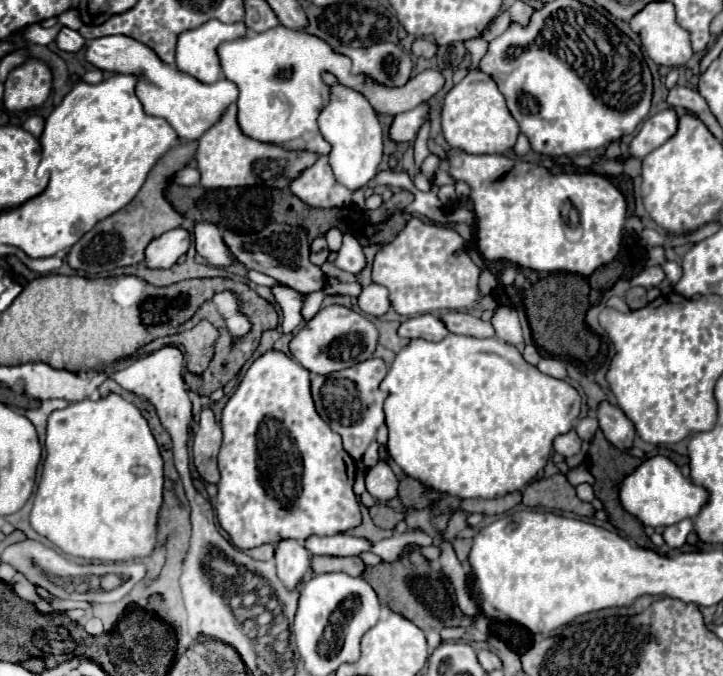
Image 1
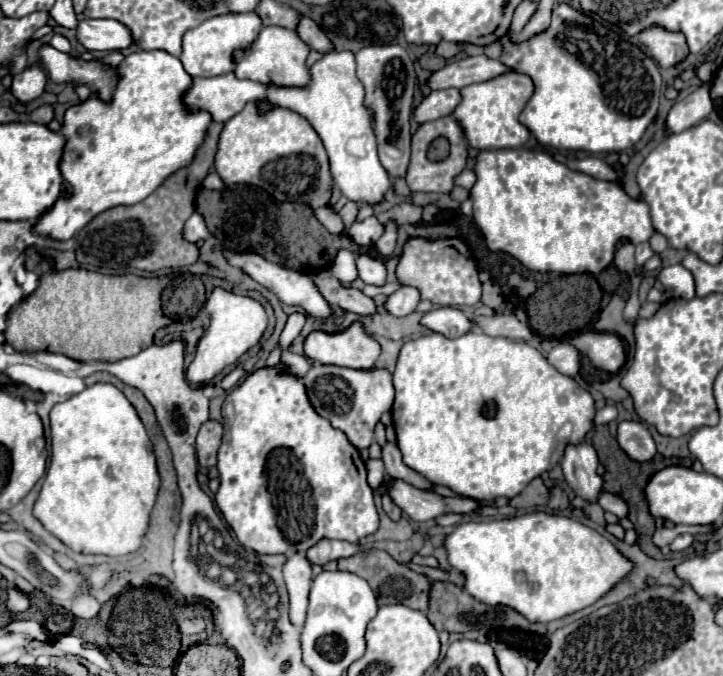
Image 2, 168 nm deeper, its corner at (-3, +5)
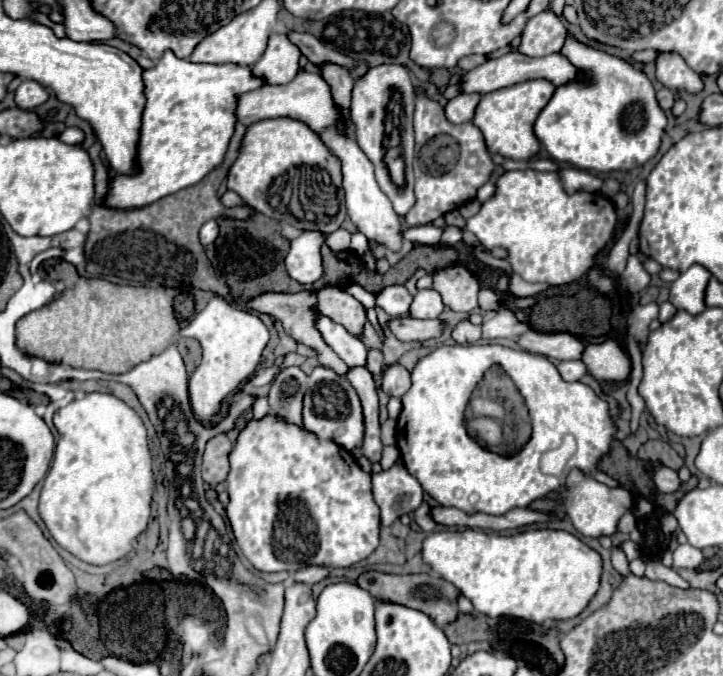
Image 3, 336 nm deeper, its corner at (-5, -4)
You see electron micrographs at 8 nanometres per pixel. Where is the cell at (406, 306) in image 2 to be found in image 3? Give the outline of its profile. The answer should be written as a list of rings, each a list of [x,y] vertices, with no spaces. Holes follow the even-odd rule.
[[[424,289],[414,295],[408,315],[412,319],[436,319],[442,313],[442,309],[444,305],[442,305],[440,293],[432,289]]]

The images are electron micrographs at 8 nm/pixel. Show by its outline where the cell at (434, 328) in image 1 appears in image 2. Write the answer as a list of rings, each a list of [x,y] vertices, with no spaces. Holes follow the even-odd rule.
[[[434,308],[424,314],[422,324],[434,332],[444,334],[446,338],[458,338],[476,328],[472,320],[458,308]]]

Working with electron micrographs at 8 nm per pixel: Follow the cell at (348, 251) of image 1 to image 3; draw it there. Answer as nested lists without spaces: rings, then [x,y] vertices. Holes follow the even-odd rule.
[[[388,285],[374,293],[376,305],[382,307],[390,317],[406,317],[412,295],[402,285]]]

